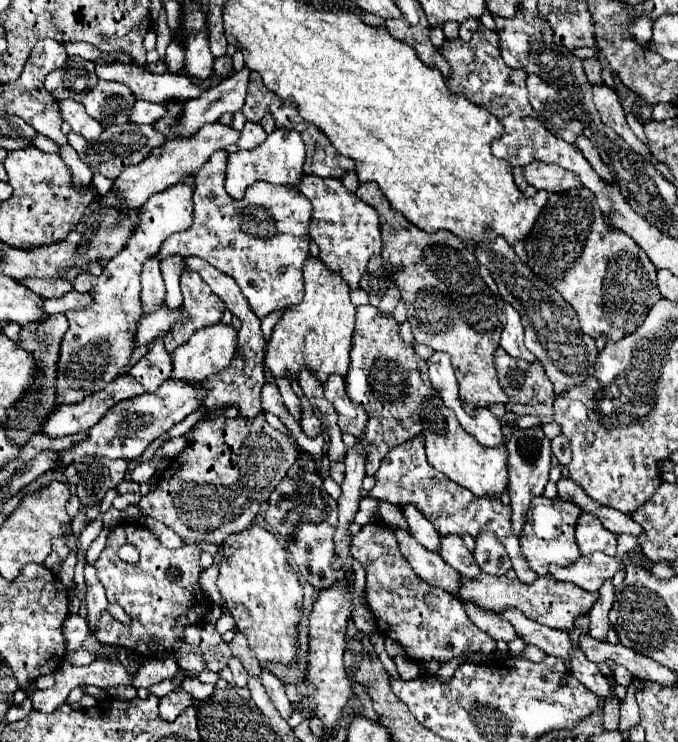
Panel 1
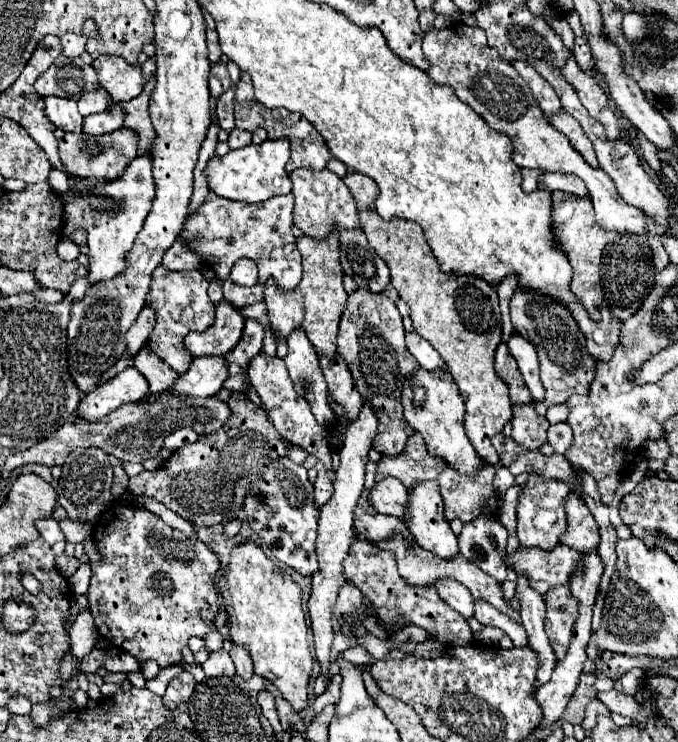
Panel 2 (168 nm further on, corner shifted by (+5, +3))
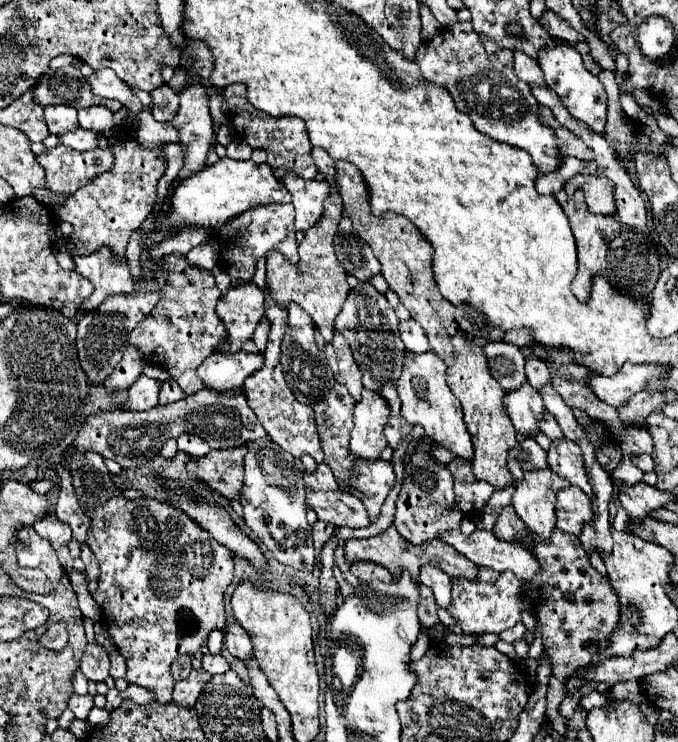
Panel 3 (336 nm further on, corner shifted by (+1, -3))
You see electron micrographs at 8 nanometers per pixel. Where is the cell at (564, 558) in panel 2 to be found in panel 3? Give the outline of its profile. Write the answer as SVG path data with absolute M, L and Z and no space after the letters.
M450 530L448 534L440 534L438 540L450 544L458 554L478 566L488 566L498 572L510 570L524 580L530 580L540 570L540 564L530 550L520 544L500 542L488 530L474 530L470 536L464 536L460 530Z

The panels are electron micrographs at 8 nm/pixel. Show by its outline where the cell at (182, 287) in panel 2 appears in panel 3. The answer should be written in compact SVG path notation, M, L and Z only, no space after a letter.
M168 254L164 258L164 266L168 276L156 310L152 310L152 314L148 314L148 318L144 318L126 340L128 344L140 348L148 362L166 368L168 374L180 384L184 394L194 394L206 388L196 376L196 368L206 360L206 356L216 352L216 346L220 346L220 342L224 342L224 334L228 334L214 310L222 294L212 272L188 266L186 256L182 254Z

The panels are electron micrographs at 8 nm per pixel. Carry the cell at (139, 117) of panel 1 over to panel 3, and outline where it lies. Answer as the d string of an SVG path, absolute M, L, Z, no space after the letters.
M80 128L74 130L74 132L68 132L68 134L58 134L60 144L64 144L64 146L68 146L72 150L80 150L80 152L96 148L96 138L98 138L96 132L80 130Z

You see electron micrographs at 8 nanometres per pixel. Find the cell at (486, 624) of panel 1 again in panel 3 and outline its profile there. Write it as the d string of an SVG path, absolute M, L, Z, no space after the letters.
M422 566L420 568L420 584L432 588L438 606L442 606L442 608L448 608L450 606L450 592L452 592L450 578L440 568Z

